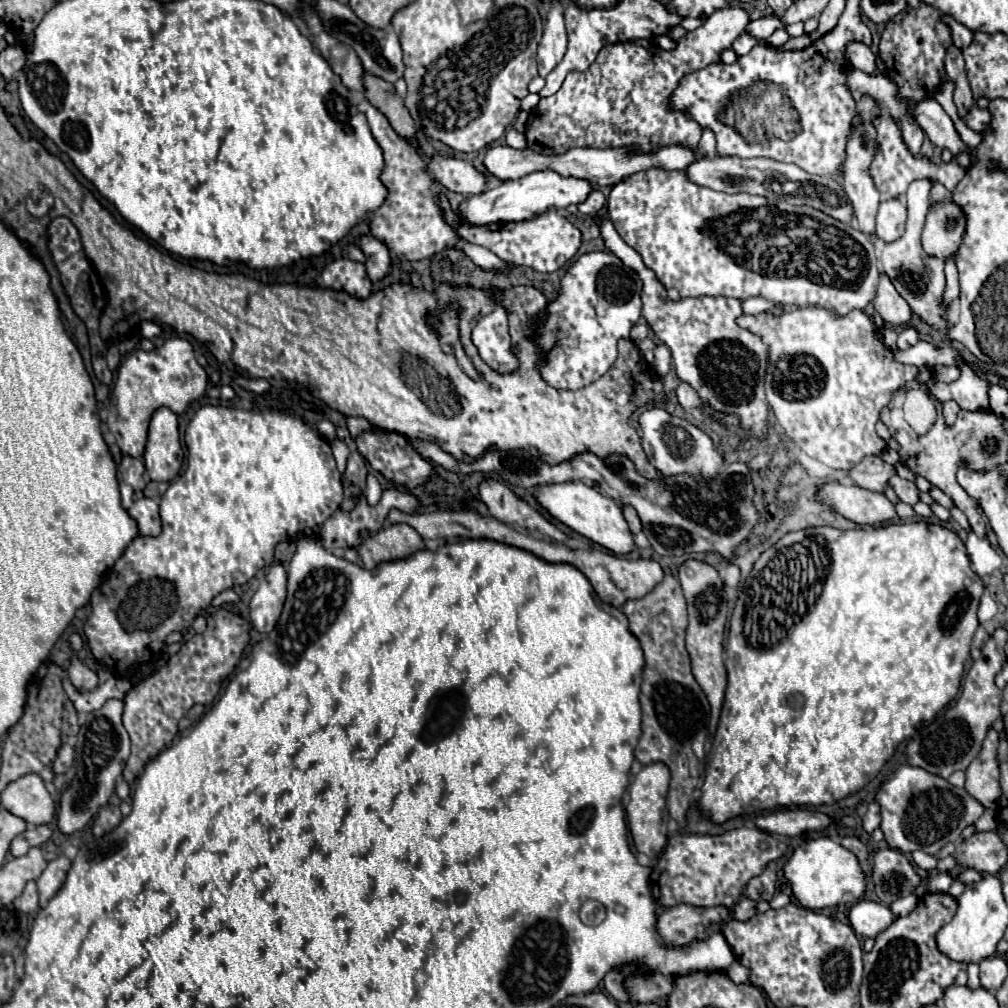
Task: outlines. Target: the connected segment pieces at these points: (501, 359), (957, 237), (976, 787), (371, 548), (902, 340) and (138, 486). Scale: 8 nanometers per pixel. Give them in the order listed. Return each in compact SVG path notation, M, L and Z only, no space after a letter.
M495 306L491 314L481 318L471 334L481 358L501 374L511 374L519 370L519 358L515 354L515 344L509 334L509 310L505 306Z
M941 200L931 206L923 228L923 250L941 260L957 258L967 230L967 216L963 208L949 200Z
M991 728L987 732L979 756L969 764L965 772L967 776L965 790L985 808L995 808L995 802L1001 796L999 768L997 768L997 742L999 742L999 734Z
M391 524L385 530L365 536L359 546L359 556L365 568L375 568L377 564L403 560L413 556L419 550L425 550L425 540L421 534L409 524Z
M905 326L899 330L899 340L897 340L897 348L905 350L909 346L915 346L919 342L919 332L913 326Z
M125 456L123 464L121 464L121 476L125 480L125 484L133 486L133 490L143 490L145 488L145 480L143 480L143 464L139 460L131 460L129 456Z

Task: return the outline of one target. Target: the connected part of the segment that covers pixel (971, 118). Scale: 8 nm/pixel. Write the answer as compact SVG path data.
M973 106L971 112L969 112L969 116L965 116L965 124L967 124L971 130L975 130L975 132L989 132L991 112Z

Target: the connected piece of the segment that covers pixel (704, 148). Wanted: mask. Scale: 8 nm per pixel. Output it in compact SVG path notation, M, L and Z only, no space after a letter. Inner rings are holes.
M705 130L703 132L703 138L701 138L701 142L699 142L699 148L701 148L701 152L709 152L709 156L713 158L715 156L715 134L713 134L713 130Z

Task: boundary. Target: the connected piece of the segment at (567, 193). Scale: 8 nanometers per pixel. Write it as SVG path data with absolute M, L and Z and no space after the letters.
M533 172L519 180L503 182L497 188L491 188L483 192L481 196L467 198L461 202L461 218L469 224L493 224L493 222L523 222L533 220L535 216L557 208L565 210L569 206L577 206L589 198L589 194L595 190L595 186L589 180L583 178L563 178L557 172Z

